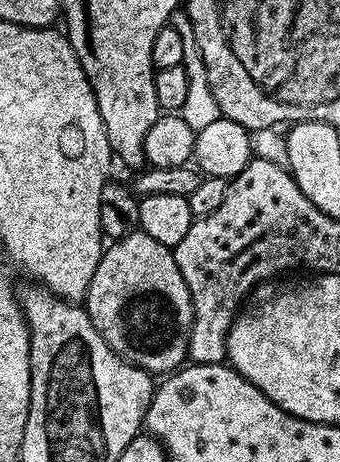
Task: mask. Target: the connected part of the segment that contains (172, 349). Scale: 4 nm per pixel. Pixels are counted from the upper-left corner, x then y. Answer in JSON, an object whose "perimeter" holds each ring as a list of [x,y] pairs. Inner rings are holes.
{"perimeter":[[[135,231],[111,240],[103,248],[84,308],[108,347],[147,373],[169,375],[187,360],[194,322],[192,295],[180,267],[176,267],[173,248],[156,243],[152,235]]]}

